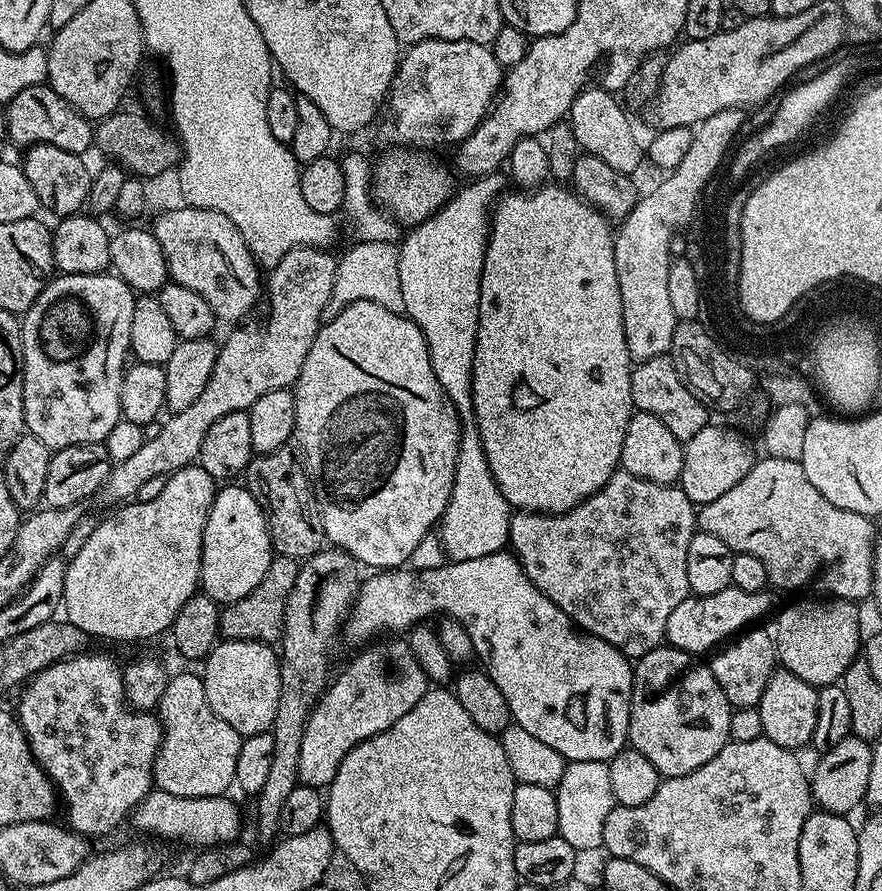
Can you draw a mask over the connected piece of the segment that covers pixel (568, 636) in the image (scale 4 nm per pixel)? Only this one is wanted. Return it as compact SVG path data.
M511 551L495 552L469 560L453 560L445 562L441 568L434 570L422 570L421 572L415 570L380 570L369 576L372 577L369 580L367 577L361 583L360 590L356 594L356 602L352 605L352 612L344 621L342 636L345 641L348 639L350 643L356 644L355 646L364 646L385 634L404 634L415 628L417 624L427 621L429 619L427 616L437 615L436 617L441 616L449 620L457 620L462 622L462 626L466 626L466 630L470 633L479 663L486 669L488 677L494 682L494 686L498 686L498 690L502 690L502 698L506 698L506 702L510 706L512 723L522 726L522 730L526 730L534 738L539 738L544 745L558 750L558 754L562 754L565 761L568 762L573 760L578 762L603 760L607 762L613 760L628 744L628 723L630 722L630 706L632 705L632 674L634 671L629 657L623 656L617 648L610 646L602 638L590 636L587 632L577 628L561 608L554 606L554 602L550 602L550 598L546 598L542 594L542 590L538 590L538 586L534 586L534 582L530 582L526 570L520 565L520 560Z

